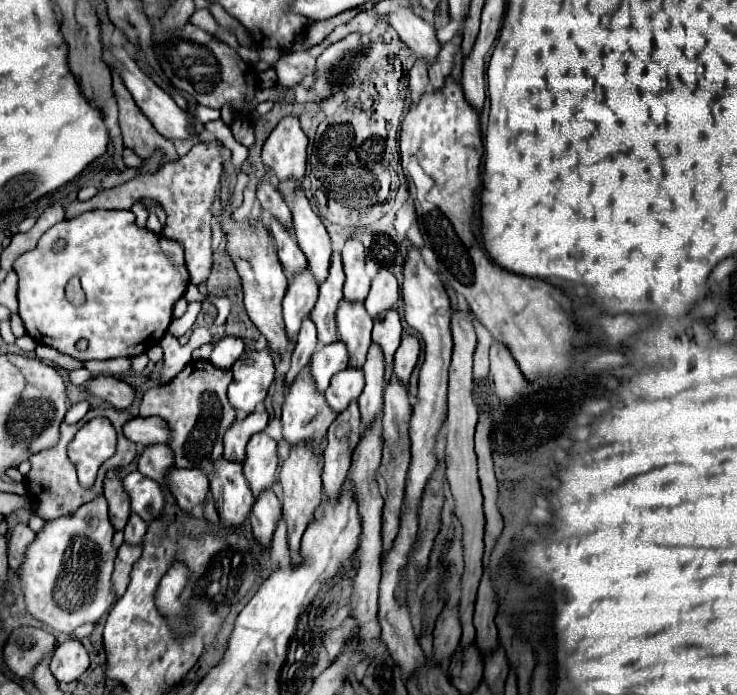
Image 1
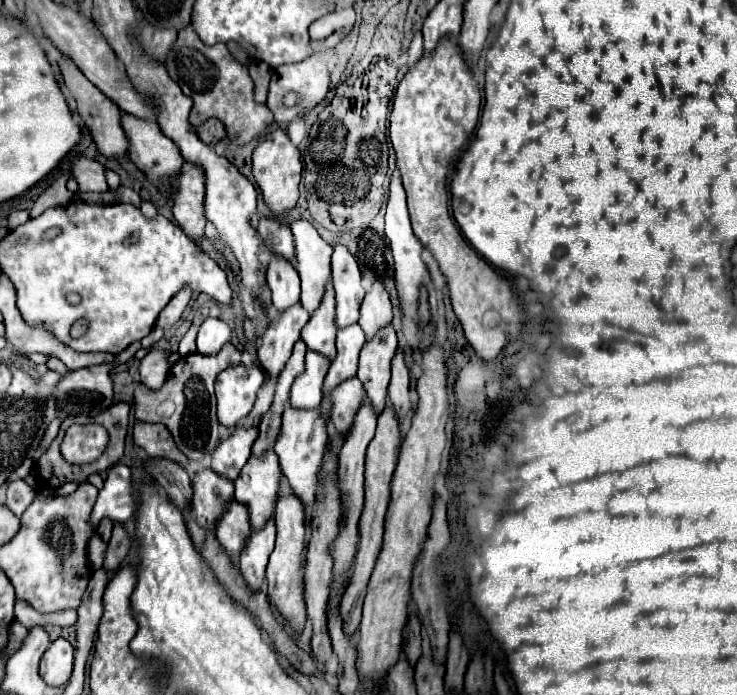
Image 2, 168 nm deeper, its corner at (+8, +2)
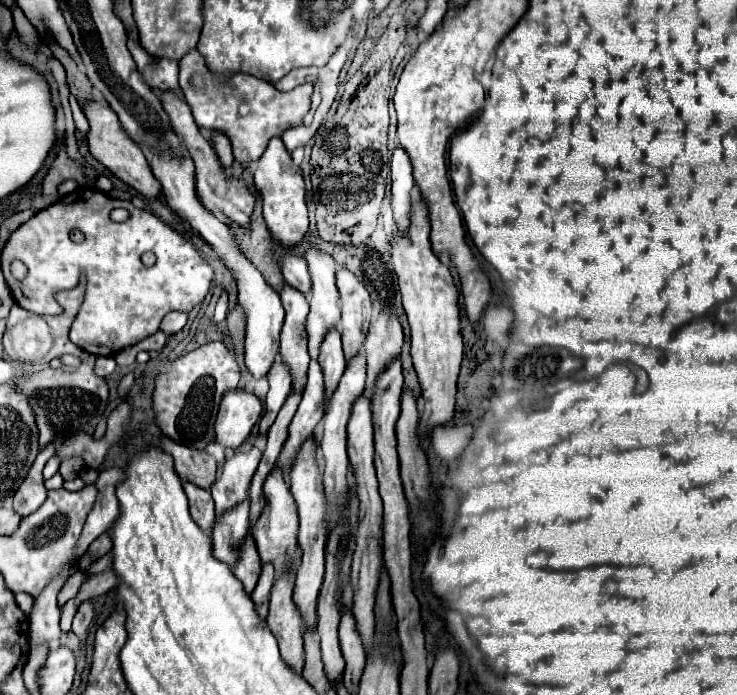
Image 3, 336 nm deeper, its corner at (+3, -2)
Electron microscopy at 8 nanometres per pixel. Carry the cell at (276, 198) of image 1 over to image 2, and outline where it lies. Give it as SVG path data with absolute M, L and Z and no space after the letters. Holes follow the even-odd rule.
M259 218L257 232L261 234L267 248L275 254L281 254L287 260L295 260L295 246L293 246L293 234L287 224L281 224L275 218Z

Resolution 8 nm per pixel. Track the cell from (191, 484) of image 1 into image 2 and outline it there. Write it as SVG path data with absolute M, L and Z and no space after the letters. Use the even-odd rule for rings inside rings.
M205 468L193 474L191 486L193 498L183 510L183 516L191 540L199 550L205 534L213 530L213 524L219 518L219 512L223 512L227 500L233 500L233 482L225 476L219 476L211 468Z

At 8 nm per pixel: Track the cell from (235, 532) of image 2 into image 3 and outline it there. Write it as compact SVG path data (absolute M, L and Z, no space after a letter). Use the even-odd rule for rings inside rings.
M246 536L246 540L244 540L244 544L242 544L240 560L238 560L236 566L232 568L234 576L242 582L246 594L250 594L252 588L256 588L260 570L262 570L262 562L260 562L260 556L258 556L258 552L256 552L256 544L254 544L252 536Z

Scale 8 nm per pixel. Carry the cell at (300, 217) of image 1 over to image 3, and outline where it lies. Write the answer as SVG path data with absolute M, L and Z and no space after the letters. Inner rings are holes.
M310 248L306 262L312 276L312 292L308 294L308 350L310 358L316 360L324 336L340 322L340 298L336 288L336 262L332 256Z

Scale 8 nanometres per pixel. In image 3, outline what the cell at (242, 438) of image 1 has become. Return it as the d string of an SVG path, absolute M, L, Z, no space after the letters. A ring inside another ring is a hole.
M252 448L236 450L232 456L226 458L224 466L218 472L218 478L212 486L212 498L216 502L216 516L228 512L236 504L248 498L250 480L258 468L262 452Z

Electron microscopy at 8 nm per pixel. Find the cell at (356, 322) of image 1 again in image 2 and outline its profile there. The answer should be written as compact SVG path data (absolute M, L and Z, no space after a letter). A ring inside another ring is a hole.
M351 324L345 328L337 328L337 356L331 362L331 368L325 376L323 386L323 416L327 418L327 392L329 388L335 388L335 384L341 384L343 380L357 374L357 362L359 362L359 350L365 344L365 334L359 324Z

